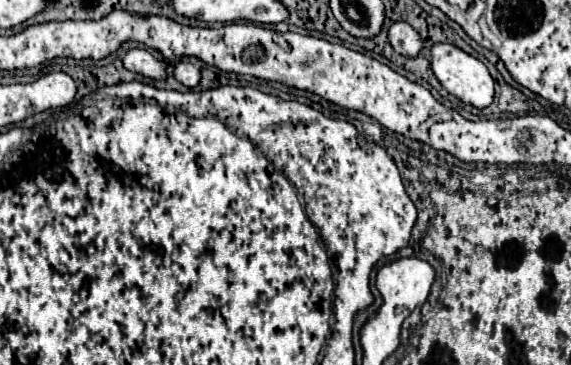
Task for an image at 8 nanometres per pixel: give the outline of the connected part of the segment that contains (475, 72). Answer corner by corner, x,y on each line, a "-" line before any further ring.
436,43
430,49
430,69
436,75
436,79
440,81
440,85
454,97
458,97
464,103
470,103
478,109
484,109
492,103
494,97
494,81
486,69
486,65
482,61
478,61
476,57
464,53
462,49
458,49
456,45
450,43

